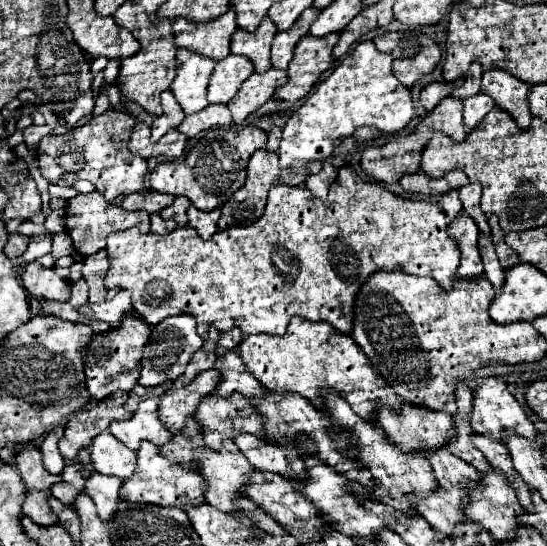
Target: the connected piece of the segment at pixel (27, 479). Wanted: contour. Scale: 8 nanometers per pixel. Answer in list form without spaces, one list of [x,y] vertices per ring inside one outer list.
[[[28,445],[22,451],[16,453],[16,471],[20,471],[20,477],[24,485],[28,487],[22,511],[28,515],[34,523],[40,525],[52,525],[58,523],[58,517],[50,511],[46,499],[50,495],[50,485],[58,483],[62,477],[52,475],[42,467],[42,455],[36,447]]]

